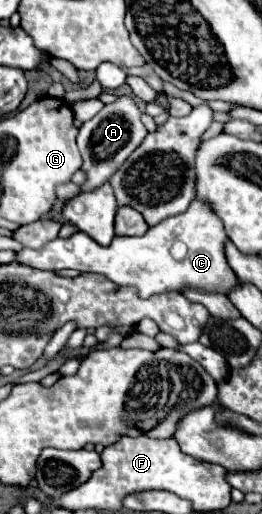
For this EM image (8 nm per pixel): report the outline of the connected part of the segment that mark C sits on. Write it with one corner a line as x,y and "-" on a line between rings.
192,201
186,213
168,217
140,237
116,235
112,243
104,247
92,241
84,231
76,231
72,237
58,237
38,251
24,249
16,253
16,261
48,271
76,269
80,273
102,273
116,285
134,287
142,299
162,291
182,293
186,289
228,295
232,289
240,287
240,281
226,261
226,241
228,237
222,229
222,221
218,221
202,201

